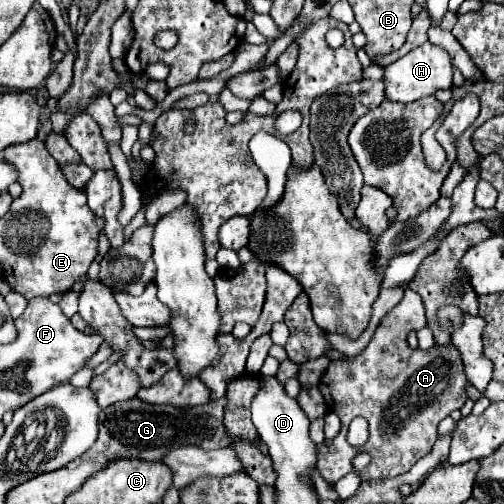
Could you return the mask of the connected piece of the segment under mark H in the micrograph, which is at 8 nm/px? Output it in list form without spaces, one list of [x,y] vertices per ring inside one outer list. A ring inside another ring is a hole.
[[[426,41],[424,45],[412,49],[408,55],[404,55],[402,59],[398,59],[386,67],[386,73],[384,73],[386,99],[410,103],[410,101],[416,101],[420,97],[434,95],[438,89],[452,89],[454,69],[456,67],[452,63],[452,57],[440,45]]]

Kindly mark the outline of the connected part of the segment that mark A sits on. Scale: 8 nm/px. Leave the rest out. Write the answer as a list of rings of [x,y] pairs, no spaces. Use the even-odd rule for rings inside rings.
[[[404,291],[402,301],[382,319],[364,353],[350,357],[348,361],[330,361],[320,379],[320,391],[332,411],[340,417],[342,429],[334,439],[324,439],[316,445],[316,465],[326,481],[338,481],[352,473],[352,461],[358,453],[372,455],[370,465],[358,473],[362,481],[394,479],[408,473],[418,459],[432,451],[432,445],[438,439],[438,423],[468,401],[466,387],[470,381],[466,379],[462,357],[454,345],[436,345],[428,351],[408,347],[408,333],[422,329],[424,323],[426,309],[422,299],[414,291]],[[358,415],[366,417],[370,439],[364,447],[352,449],[346,443],[346,429]]]

